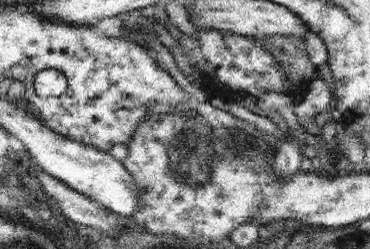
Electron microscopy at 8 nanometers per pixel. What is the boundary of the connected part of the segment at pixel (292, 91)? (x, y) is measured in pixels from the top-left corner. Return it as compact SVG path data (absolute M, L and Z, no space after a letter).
M269 34L259 38L260 48L263 51L267 50L269 57L271 57L271 65L275 69L281 71L281 84L280 93L289 96L289 102L296 104L301 100L304 92L308 88L308 84L315 78L318 68L311 61L311 56L305 51L305 38L299 34Z

